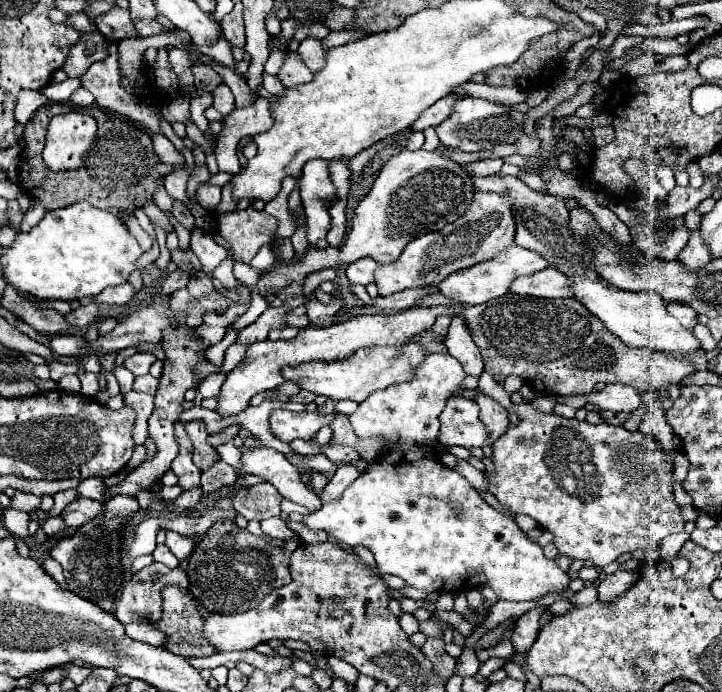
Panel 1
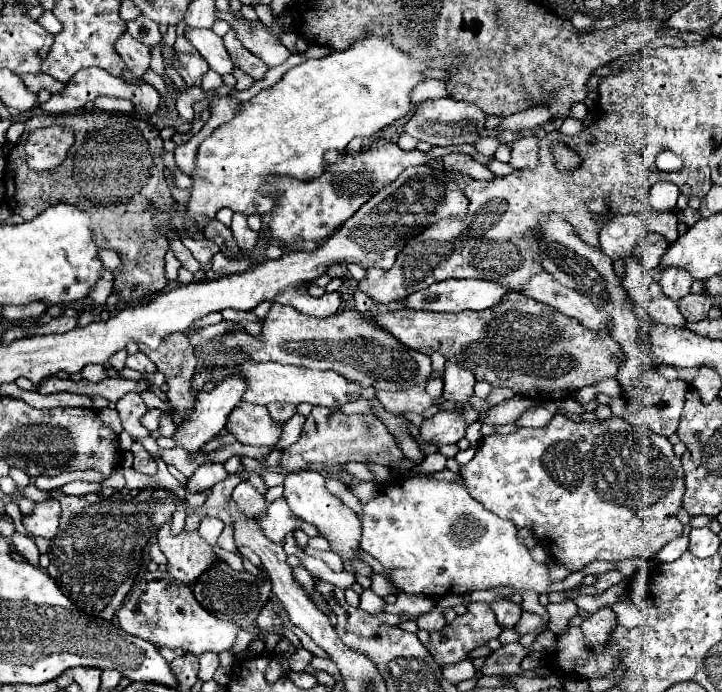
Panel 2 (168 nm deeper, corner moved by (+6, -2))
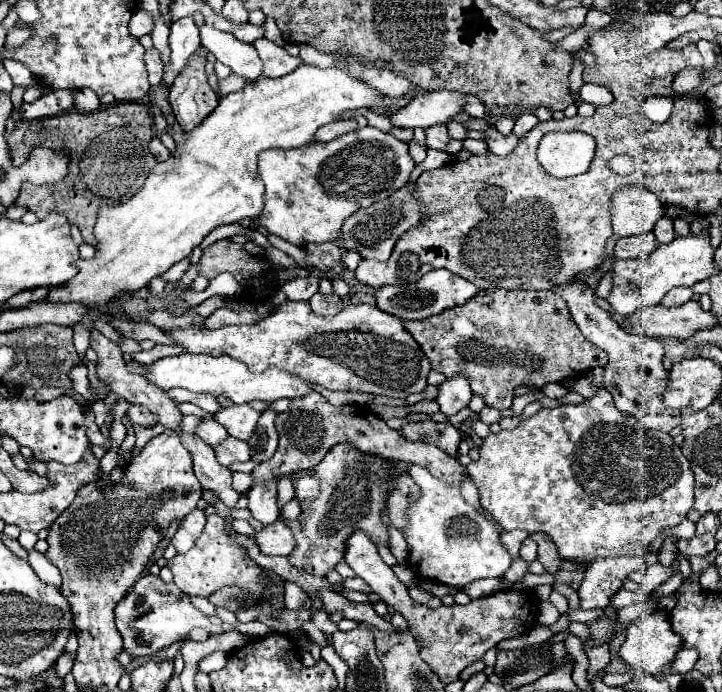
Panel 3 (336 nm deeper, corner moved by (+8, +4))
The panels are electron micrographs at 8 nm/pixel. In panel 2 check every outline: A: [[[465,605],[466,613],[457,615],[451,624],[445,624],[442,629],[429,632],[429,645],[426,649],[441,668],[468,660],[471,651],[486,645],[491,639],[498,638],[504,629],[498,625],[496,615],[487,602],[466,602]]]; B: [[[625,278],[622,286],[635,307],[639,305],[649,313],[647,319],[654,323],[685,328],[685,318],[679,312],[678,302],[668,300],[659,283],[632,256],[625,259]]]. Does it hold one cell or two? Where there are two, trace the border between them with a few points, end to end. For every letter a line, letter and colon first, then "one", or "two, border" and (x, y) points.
A: one
B: one

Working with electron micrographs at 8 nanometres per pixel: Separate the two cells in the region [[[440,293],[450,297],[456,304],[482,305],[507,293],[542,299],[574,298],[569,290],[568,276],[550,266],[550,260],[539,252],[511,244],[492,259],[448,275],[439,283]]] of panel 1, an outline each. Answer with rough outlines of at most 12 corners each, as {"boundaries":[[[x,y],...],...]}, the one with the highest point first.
{"boundaries":[[[511,244],[492,259],[439,283],[456,304],[507,294],[512,279],[549,266],[539,252]],[[553,266],[512,279],[508,293],[574,298]]]}

